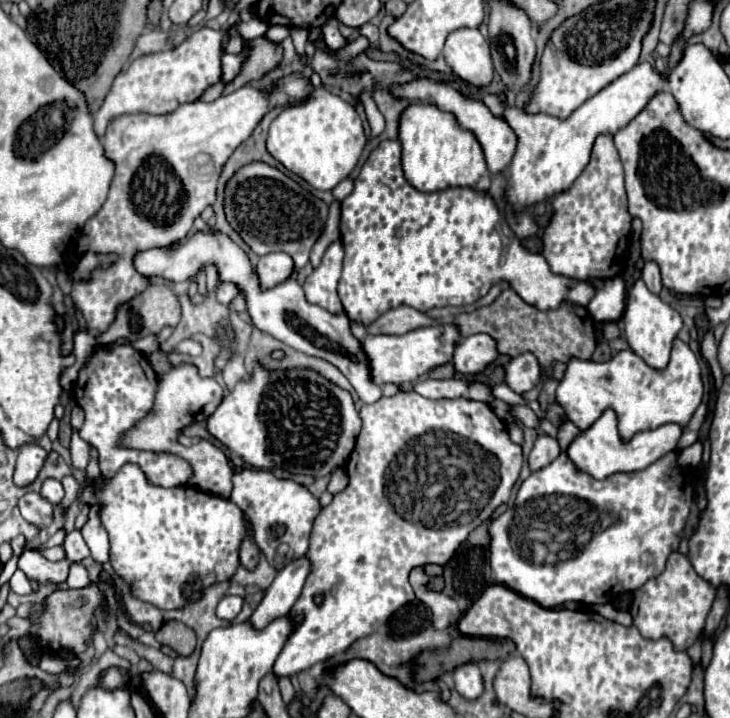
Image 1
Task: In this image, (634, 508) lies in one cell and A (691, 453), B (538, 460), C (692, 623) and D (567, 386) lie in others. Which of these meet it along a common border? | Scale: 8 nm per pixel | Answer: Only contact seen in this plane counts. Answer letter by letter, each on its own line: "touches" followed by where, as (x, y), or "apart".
A: touches (677, 462)
B: touches (554, 459)
C: touches (657, 574)
D: touches (574, 425)

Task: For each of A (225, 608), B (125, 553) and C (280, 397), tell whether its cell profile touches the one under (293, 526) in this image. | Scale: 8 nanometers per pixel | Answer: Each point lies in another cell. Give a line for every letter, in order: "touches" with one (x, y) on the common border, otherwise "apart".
A: apart
B: touches (240, 510)
C: touches (262, 468)

